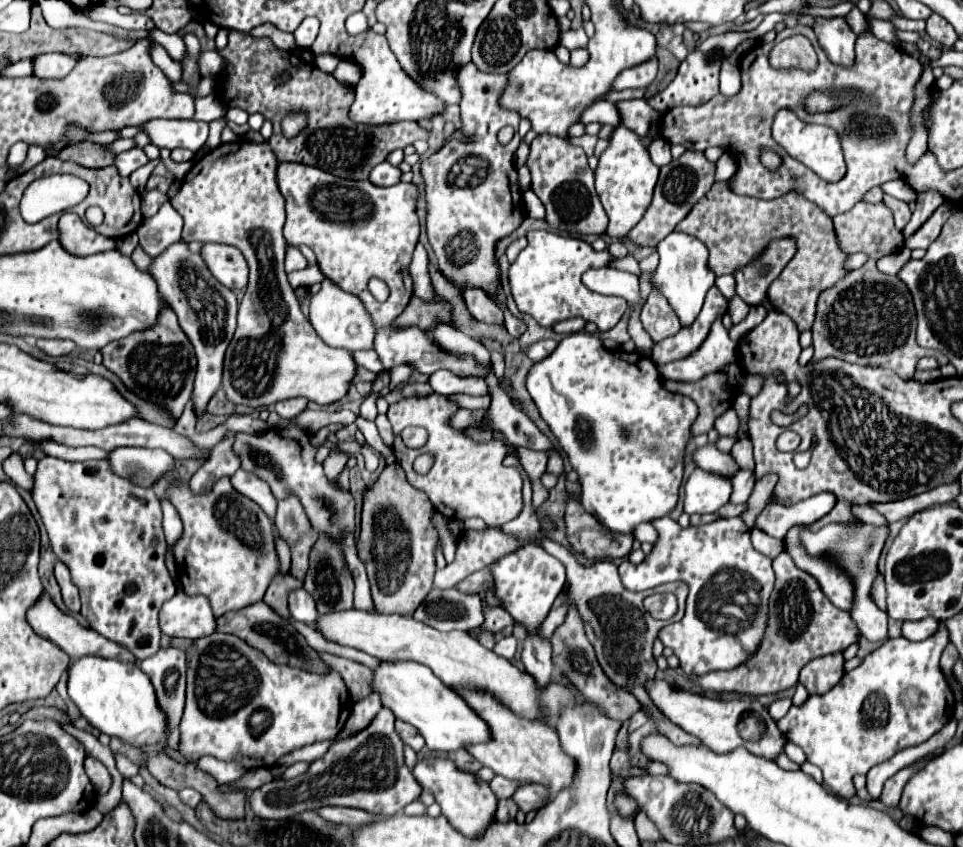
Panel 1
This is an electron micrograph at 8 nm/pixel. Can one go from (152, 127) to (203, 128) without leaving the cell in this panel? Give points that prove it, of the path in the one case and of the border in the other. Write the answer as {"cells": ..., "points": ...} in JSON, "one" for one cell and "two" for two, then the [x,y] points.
{"cells":"one","points":[[201,139]]}

